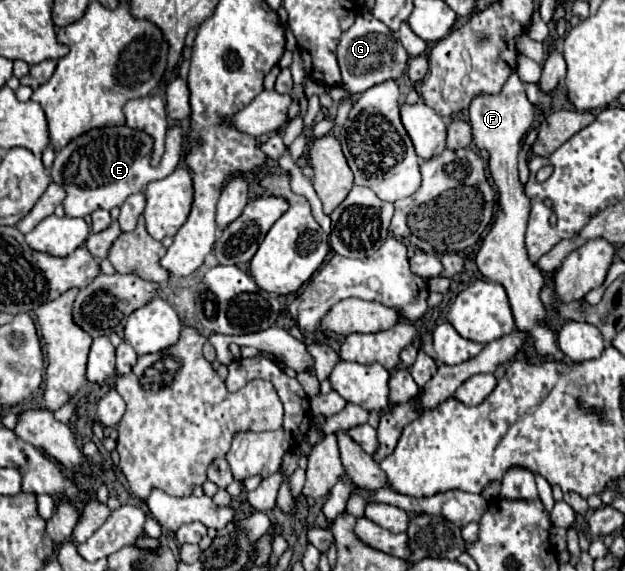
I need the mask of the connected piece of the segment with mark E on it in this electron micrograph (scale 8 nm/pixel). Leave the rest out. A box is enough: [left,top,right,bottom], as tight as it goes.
[50,124,186,218]

